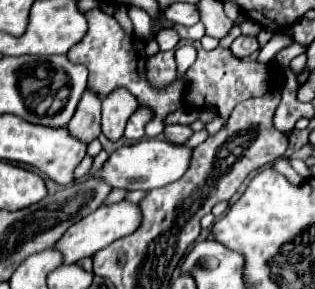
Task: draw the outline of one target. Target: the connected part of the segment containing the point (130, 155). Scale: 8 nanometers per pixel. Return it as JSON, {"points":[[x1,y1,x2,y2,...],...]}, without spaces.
{"points":[[142,139,136,145,126,145,114,151,110,159,104,163,100,177,106,179,106,183,110,183,112,187,126,187,130,191,134,189,150,191,150,189,164,187,178,181,188,171,190,159,192,159,190,147,172,145,162,139]]}

